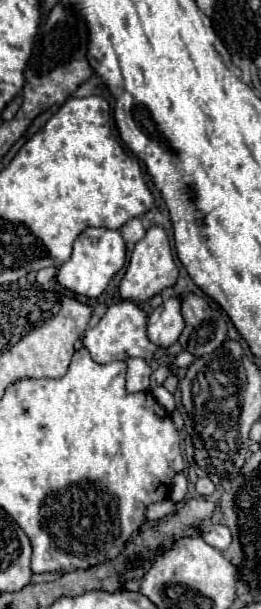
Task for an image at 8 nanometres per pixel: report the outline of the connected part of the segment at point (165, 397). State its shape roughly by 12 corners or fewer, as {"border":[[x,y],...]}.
{"border":[[156,386],[150,394],[168,414],[174,412],[174,396],[164,386]]}

